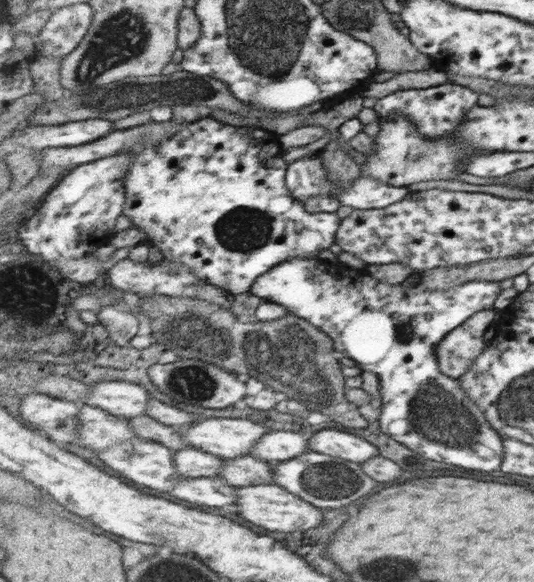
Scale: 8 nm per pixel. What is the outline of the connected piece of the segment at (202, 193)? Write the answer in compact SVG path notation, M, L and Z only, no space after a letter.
M206 118L197 122L180 125L180 129L174 135L164 135L159 140L154 138L147 142L136 144L133 148L124 148L120 154L133 155L126 181L125 206L123 215L126 215L134 226L143 230L148 237L144 243L147 246L157 247L164 255L165 259L181 263L189 267L192 273L201 280L204 279L210 284L222 288L229 293L246 293L251 291L251 287L260 276L264 276L279 265L293 257L319 257L323 249L330 249L336 242L336 236L341 226L340 217L335 212L332 213L312 213L306 209L306 205L296 199L287 187L287 169L289 163L284 161L284 147L281 145L281 135L258 127L236 127L219 122L214 118Z

